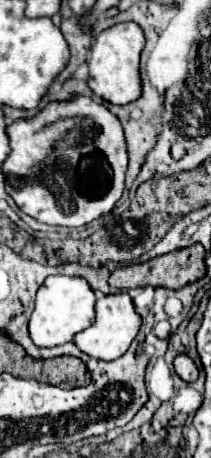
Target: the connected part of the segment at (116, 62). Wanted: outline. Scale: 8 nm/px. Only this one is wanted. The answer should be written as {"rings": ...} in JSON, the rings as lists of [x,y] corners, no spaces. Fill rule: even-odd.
{"rings":[[[128,21],[128,23],[118,23],[108,29],[104,29],[98,37],[96,43],[92,45],[88,67],[90,67],[90,77],[88,77],[88,87],[102,99],[114,103],[114,105],[124,105],[130,101],[136,101],[140,97],[140,51],[144,47],[144,33],[140,25]]]}

